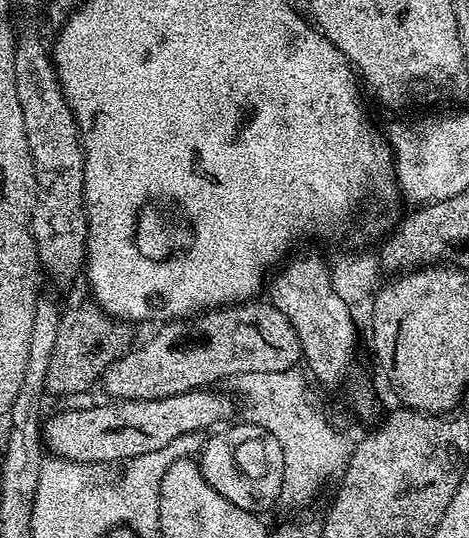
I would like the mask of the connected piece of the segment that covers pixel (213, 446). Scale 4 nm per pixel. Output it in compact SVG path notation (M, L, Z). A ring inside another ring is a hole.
M240 424L206 440L199 455L201 474L229 502L241 510L260 514L280 500L285 474L283 449L275 435L263 432L257 425Z

